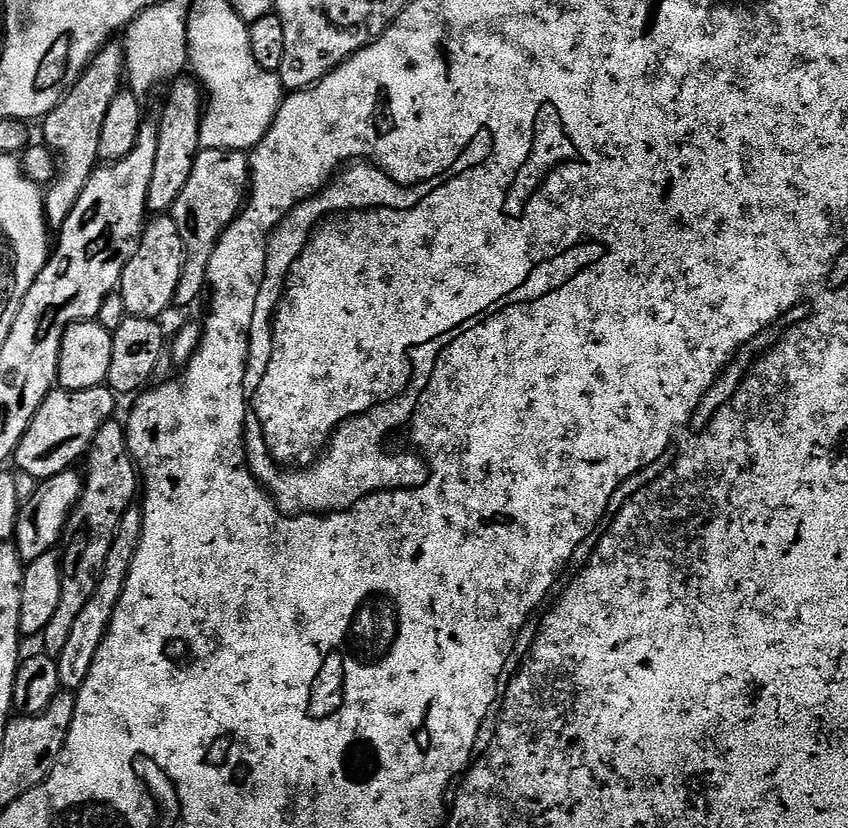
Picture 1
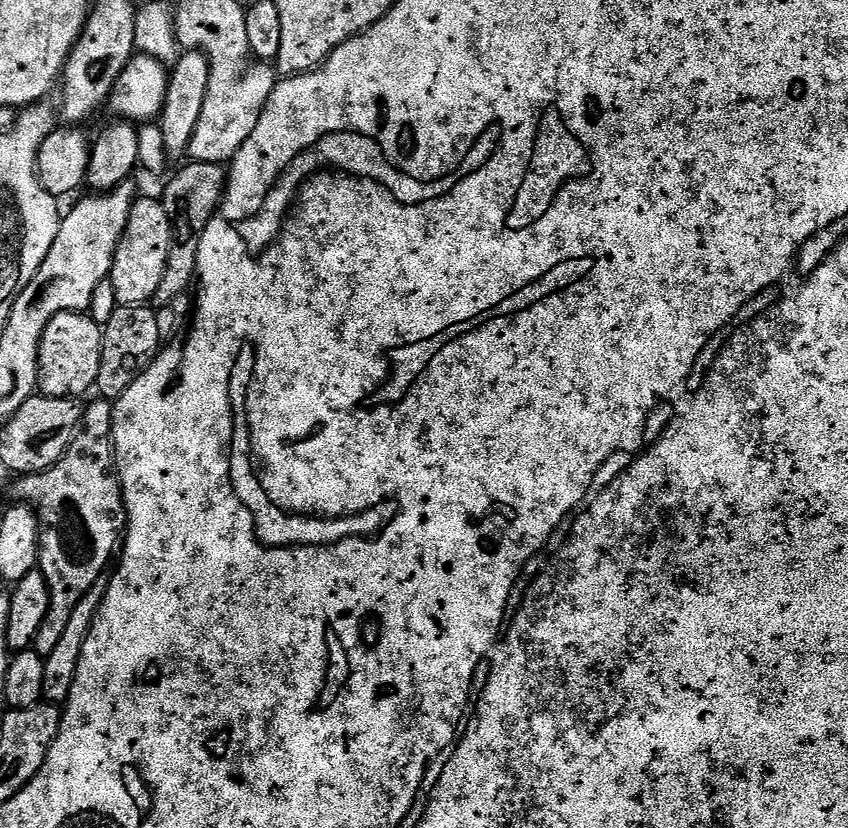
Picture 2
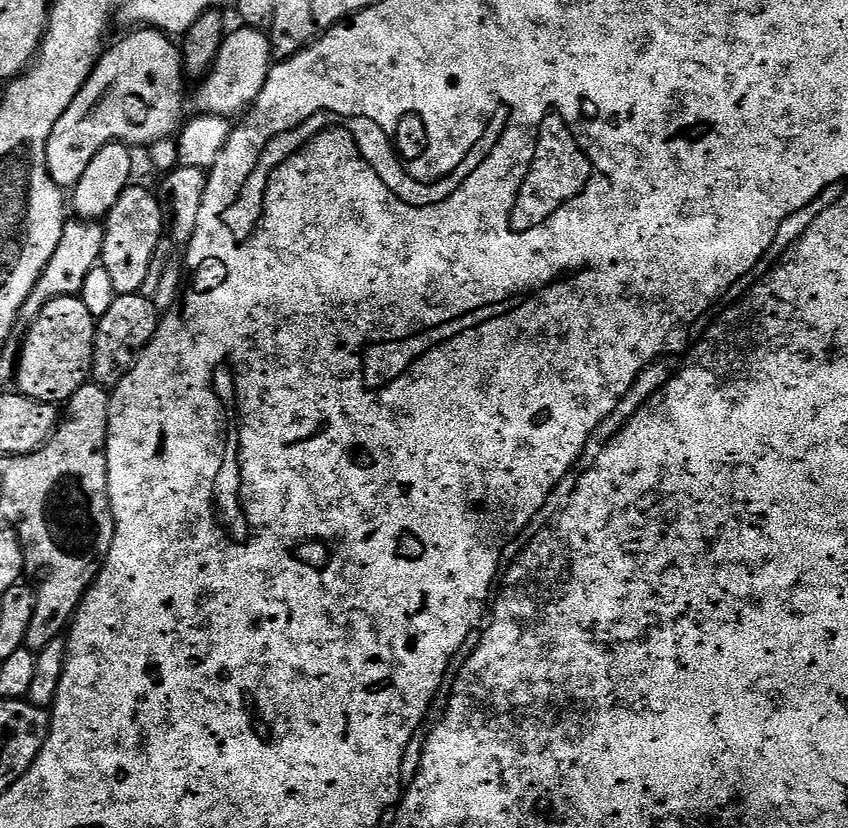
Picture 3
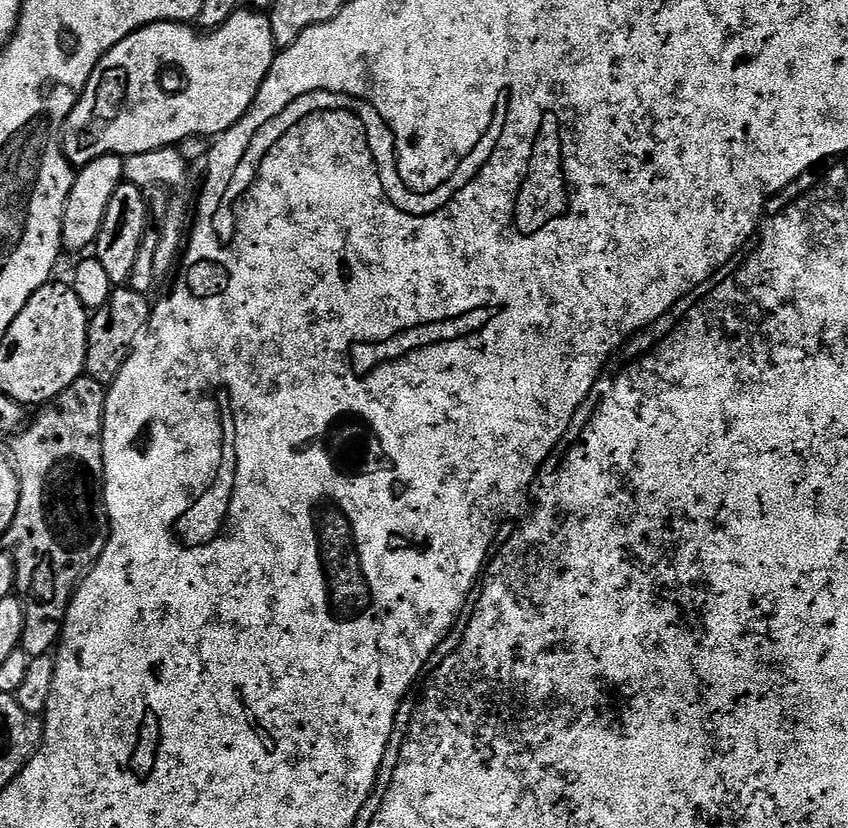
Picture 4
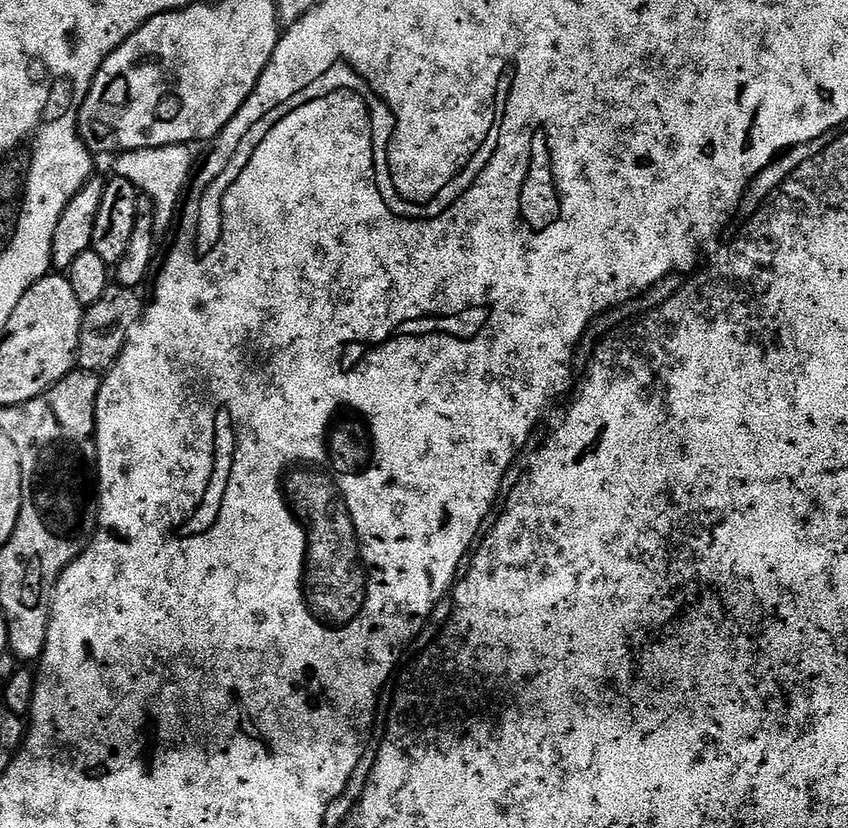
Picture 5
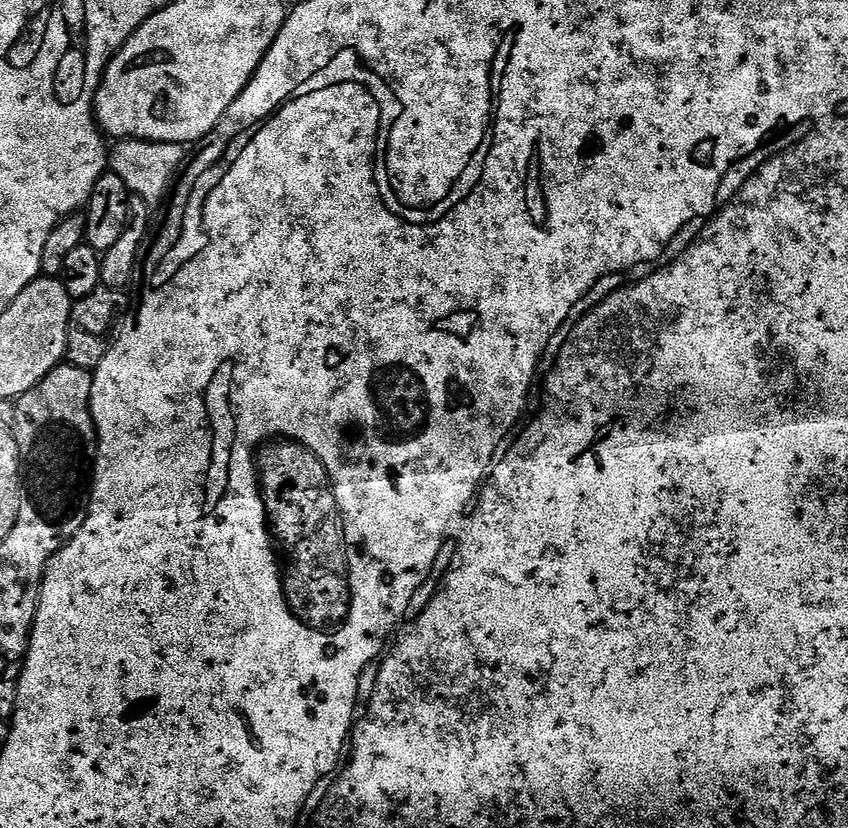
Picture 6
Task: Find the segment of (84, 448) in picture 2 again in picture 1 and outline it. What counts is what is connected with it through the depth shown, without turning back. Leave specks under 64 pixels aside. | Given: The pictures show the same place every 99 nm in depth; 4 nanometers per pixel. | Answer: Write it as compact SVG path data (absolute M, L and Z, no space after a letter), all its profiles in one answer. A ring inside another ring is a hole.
M119 419L107 420L98 430L87 450L88 469L83 469L84 489L80 501L68 515L68 525L64 527L62 537L62 598L58 598L58 611L46 625L42 633L43 651L55 658L62 654L66 638L70 638L70 629L74 626L82 606L90 602L94 590L100 581L102 570L106 566L106 554L110 554L112 540L120 529L122 518L128 508L133 507L138 496L138 469L128 452L128 433Z

